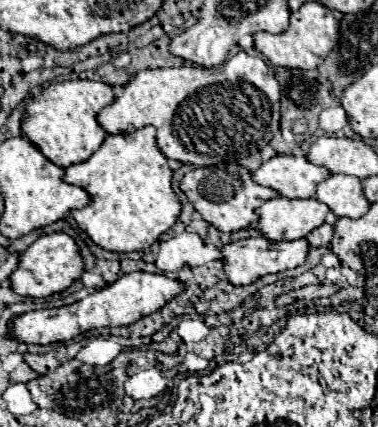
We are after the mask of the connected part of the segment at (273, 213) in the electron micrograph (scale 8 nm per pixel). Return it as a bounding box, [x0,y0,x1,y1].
[257,198,329,242]

